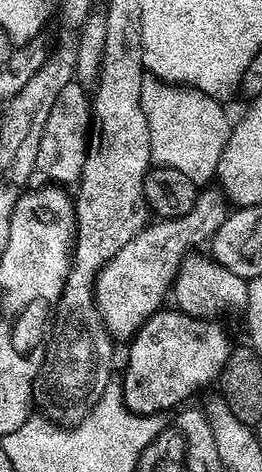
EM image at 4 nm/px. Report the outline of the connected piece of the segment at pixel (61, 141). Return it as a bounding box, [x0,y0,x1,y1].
[36,82,91,186]

